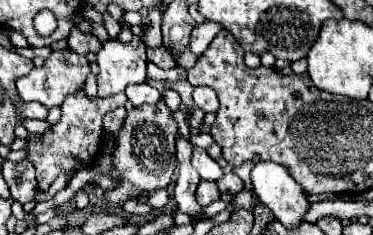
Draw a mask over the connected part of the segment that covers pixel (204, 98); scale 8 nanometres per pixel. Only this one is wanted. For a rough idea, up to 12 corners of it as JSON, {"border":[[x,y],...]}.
{"border":[[196,87],[194,101],[204,113],[218,111],[216,91]]}

